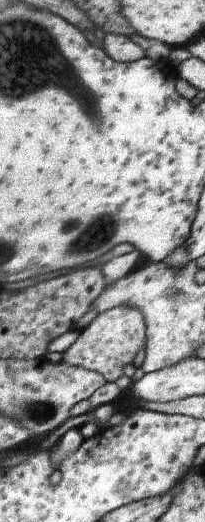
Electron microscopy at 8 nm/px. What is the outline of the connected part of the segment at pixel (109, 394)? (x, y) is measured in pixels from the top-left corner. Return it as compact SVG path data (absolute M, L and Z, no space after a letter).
M118 305L113 309L108 309L107 311L98 313L98 315L89 323L87 327L82 329L79 333L77 340L63 352L62 362L65 365L72 365L73 367L81 367L81 369L91 370L95 373L99 373L105 378L105 385L102 385L93 392L93 395L89 397L89 401L92 409L103 404L111 403L120 394L120 388L114 382L123 373L123 369L129 363L132 363L133 358L146 344L146 323L141 315L141 311L137 307L131 307L130 305Z

